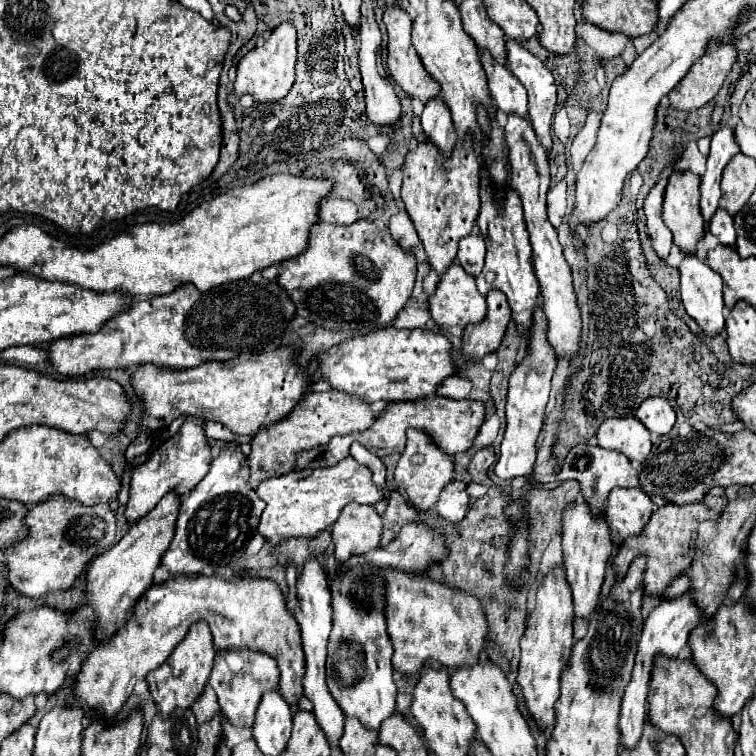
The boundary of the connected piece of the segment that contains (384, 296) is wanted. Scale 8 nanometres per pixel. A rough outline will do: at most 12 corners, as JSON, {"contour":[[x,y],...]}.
{"contour":[[315,224],[281,264],[299,316],[367,334],[407,304],[413,250]]}

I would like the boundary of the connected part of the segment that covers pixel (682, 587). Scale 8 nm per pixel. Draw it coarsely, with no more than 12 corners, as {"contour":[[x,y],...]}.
{"contour":[[677,576],[663,592],[663,600],[673,600],[689,588],[687,576]]}

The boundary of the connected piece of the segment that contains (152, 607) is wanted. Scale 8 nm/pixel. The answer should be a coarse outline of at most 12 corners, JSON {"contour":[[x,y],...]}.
{"contour":[[175,576],[83,660],[75,696],[115,716],[197,620],[275,658],[303,696],[301,632],[265,578]]}

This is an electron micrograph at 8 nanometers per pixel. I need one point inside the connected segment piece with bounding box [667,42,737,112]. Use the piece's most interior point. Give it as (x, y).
(704, 80)

